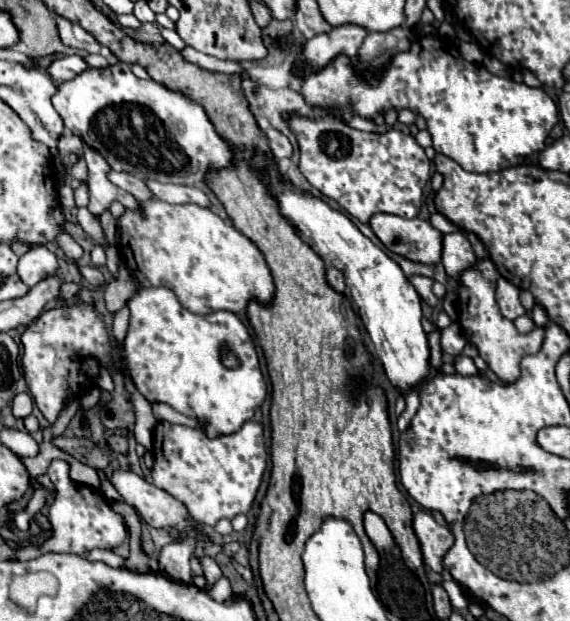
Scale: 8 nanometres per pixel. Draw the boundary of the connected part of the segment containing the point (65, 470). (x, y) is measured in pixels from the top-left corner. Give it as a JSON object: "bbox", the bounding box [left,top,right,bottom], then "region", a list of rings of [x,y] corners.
{"bbox":[17,460,125,560],"region":[[[53,460],[47,468],[47,474],[51,482],[55,484],[55,500],[49,508],[49,522],[51,522],[51,536],[39,546],[19,546],[17,548],[17,560],[33,560],[39,554],[47,552],[67,552],[77,556],[87,556],[93,548],[115,548],[125,540],[125,522],[123,518],[111,510],[111,506],[105,502],[105,496],[89,486],[75,484],[69,478],[69,464],[63,460]]]}

